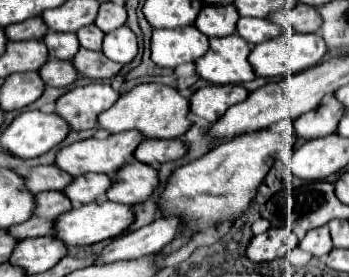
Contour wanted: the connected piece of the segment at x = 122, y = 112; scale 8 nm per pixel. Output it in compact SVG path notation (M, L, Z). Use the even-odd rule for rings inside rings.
M139 84L127 94L121 94L115 106L101 112L97 120L99 120L99 128L105 128L111 134L117 134L123 130L137 130L145 138L177 138L185 134L187 126L191 126L191 120L187 114L189 114L187 100L179 96L175 88L163 86L163 84Z

